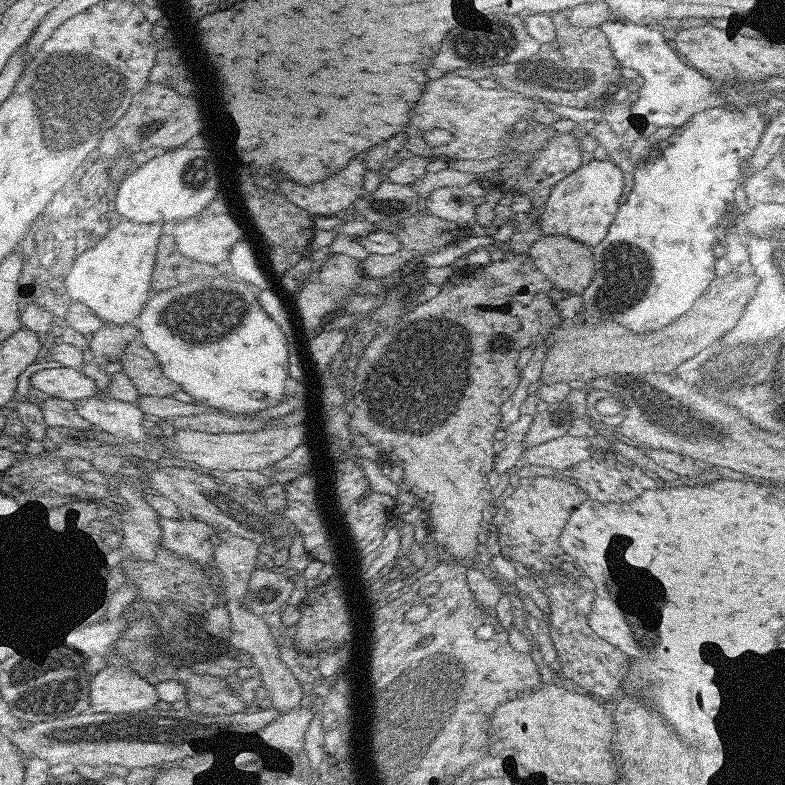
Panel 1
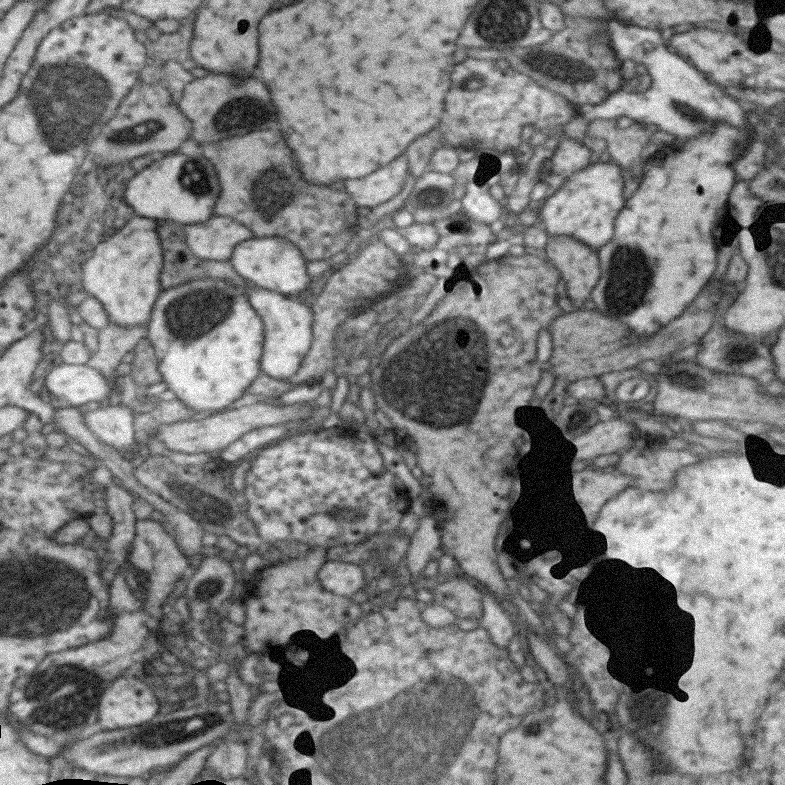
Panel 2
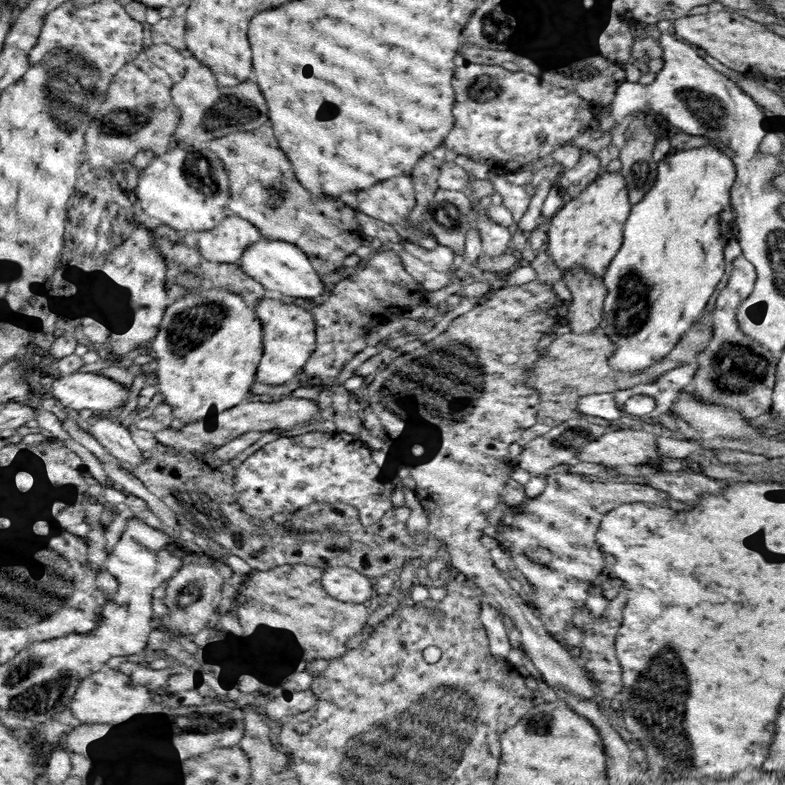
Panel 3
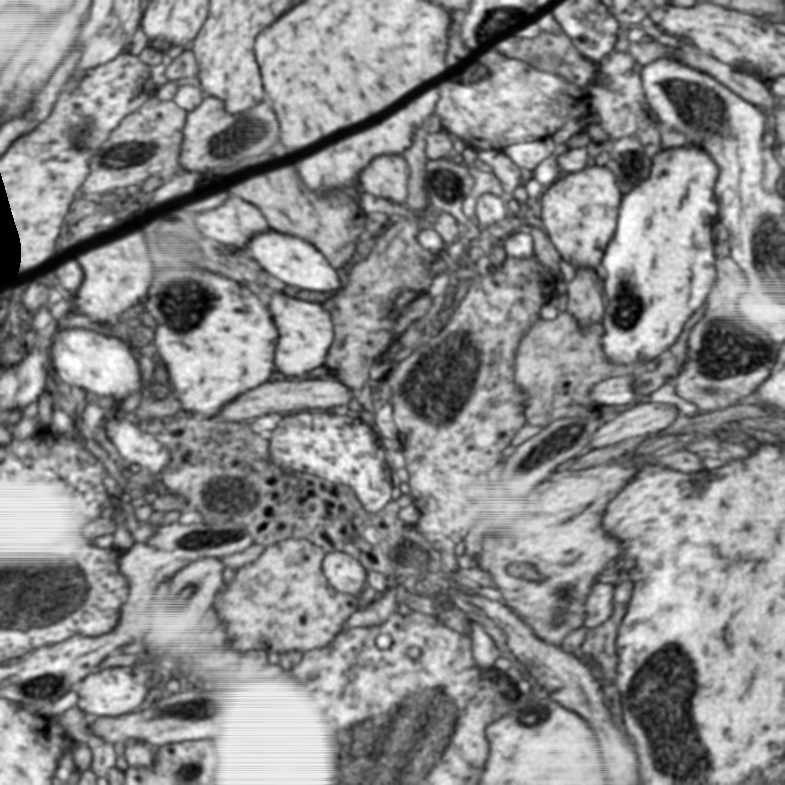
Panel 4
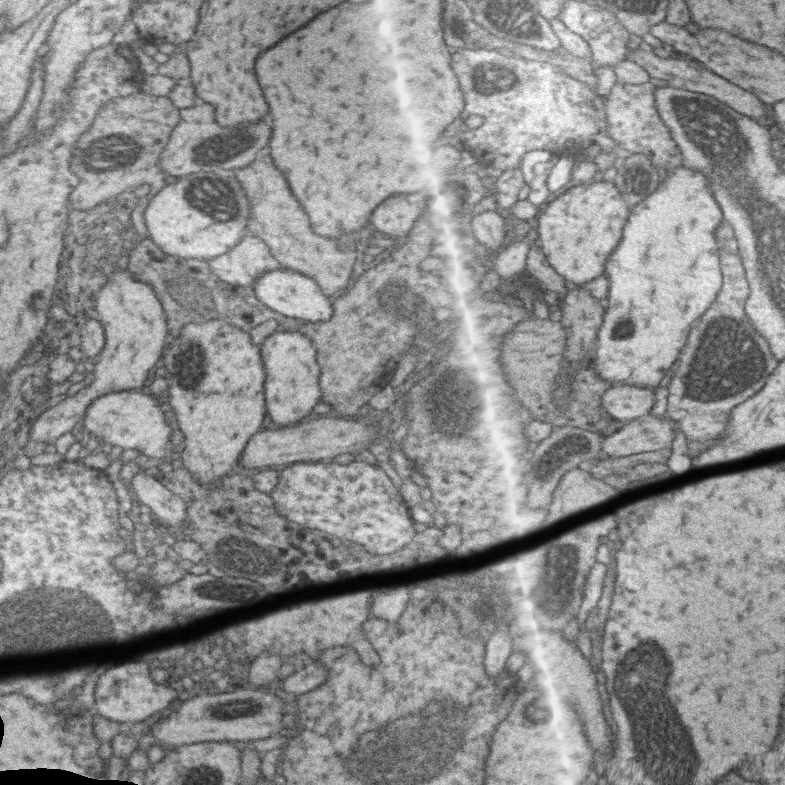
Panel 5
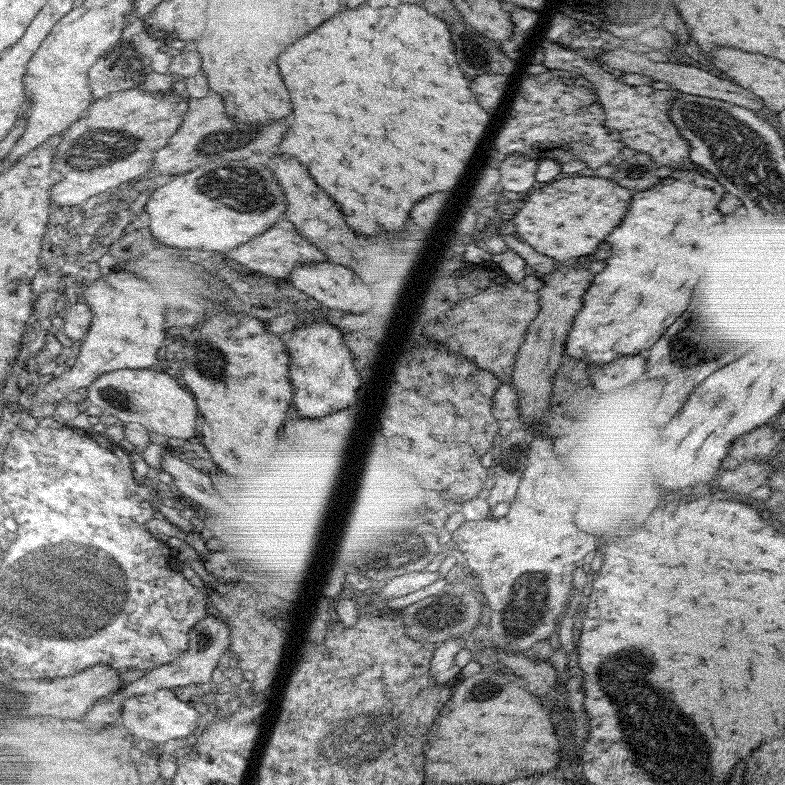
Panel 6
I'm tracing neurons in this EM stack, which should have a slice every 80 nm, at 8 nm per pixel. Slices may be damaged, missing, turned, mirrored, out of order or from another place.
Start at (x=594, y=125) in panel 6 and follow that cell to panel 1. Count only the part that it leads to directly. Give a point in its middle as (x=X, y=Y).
(x=481, y=116)

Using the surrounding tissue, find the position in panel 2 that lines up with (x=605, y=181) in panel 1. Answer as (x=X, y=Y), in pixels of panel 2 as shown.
(x=610, y=176)

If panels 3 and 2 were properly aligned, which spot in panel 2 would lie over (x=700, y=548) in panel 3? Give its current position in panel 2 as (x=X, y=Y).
(x=689, y=533)

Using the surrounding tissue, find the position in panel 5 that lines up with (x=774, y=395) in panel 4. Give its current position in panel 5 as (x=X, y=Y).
(x=761, y=419)

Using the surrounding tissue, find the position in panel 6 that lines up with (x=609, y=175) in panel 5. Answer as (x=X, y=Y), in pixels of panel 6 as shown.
(x=600, y=166)

